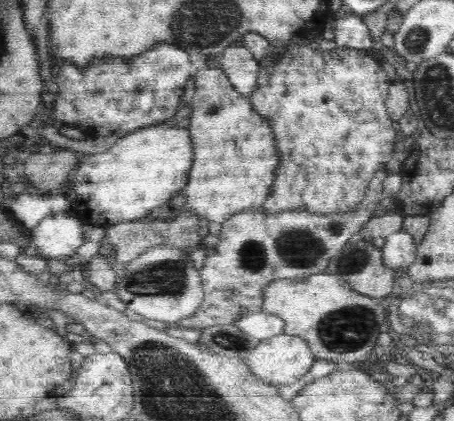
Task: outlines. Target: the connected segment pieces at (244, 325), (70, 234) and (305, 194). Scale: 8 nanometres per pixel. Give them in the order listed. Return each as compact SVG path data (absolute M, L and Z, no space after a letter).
M260 310L237 318L233 325L244 334L264 341L282 333L285 322L275 314Z
M68 213L46 216L30 231L33 252L47 260L73 257L84 243L81 220Z
M294 45L285 46L279 53L279 57L274 65L263 68L259 72L256 91L249 95L252 109L256 114L266 119L270 125L279 154L279 165L275 170L275 177L268 193L268 198L264 201L261 208L266 214L276 214L284 210L307 210L314 214L334 214L356 210L360 202L364 200L368 186L374 174L378 170L383 170L387 162L394 156L394 144L396 144L396 130L392 127L392 121L386 111L386 99L389 94L391 81L386 77L386 72L381 67L381 63L364 50L354 50L350 48L336 48L332 51L313 50L310 46Z

